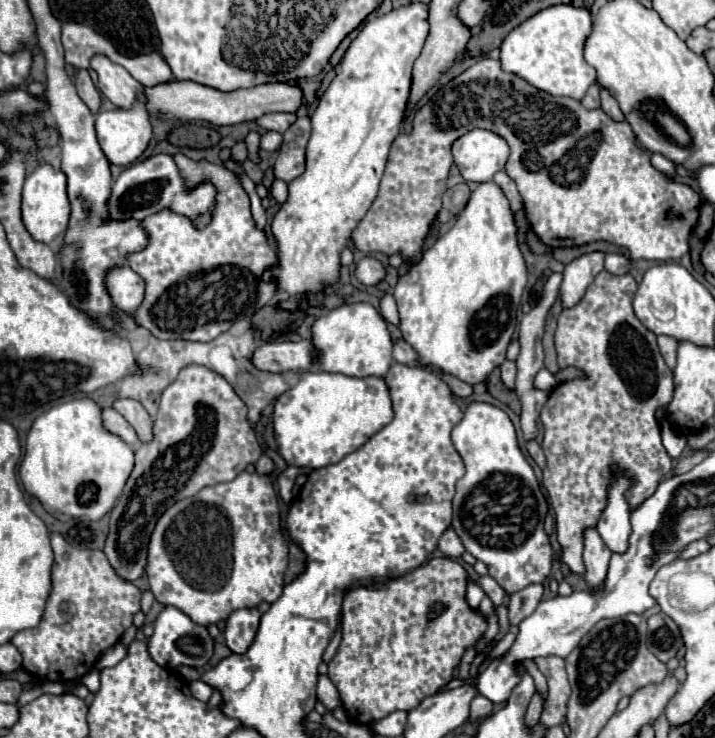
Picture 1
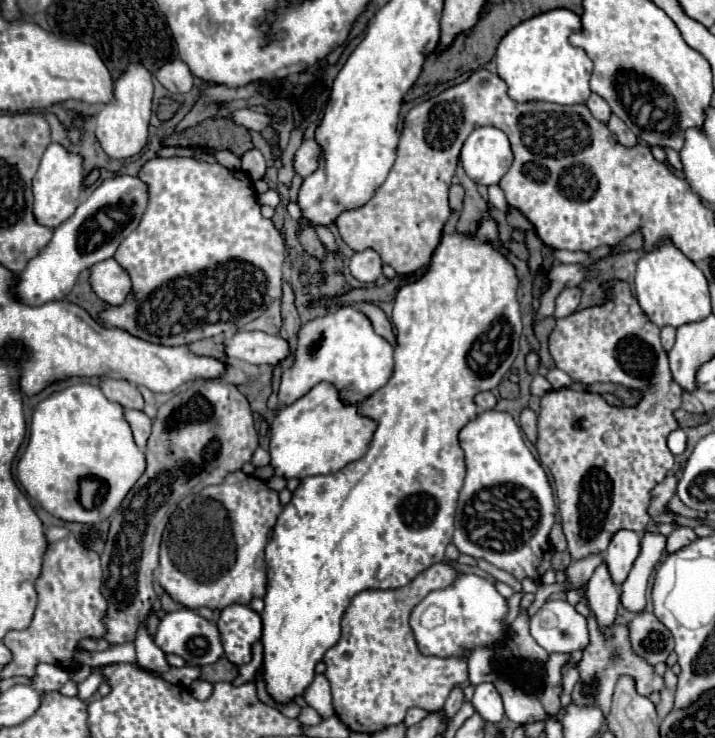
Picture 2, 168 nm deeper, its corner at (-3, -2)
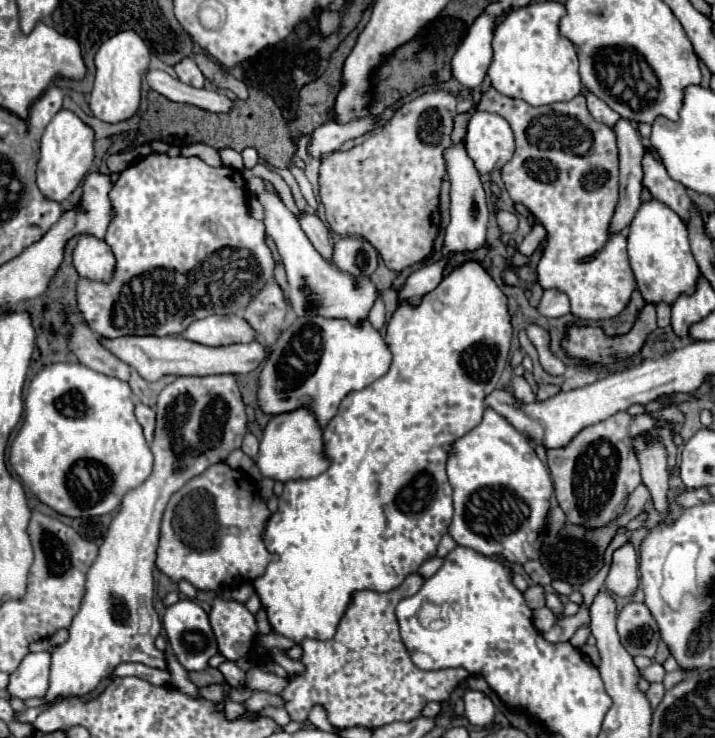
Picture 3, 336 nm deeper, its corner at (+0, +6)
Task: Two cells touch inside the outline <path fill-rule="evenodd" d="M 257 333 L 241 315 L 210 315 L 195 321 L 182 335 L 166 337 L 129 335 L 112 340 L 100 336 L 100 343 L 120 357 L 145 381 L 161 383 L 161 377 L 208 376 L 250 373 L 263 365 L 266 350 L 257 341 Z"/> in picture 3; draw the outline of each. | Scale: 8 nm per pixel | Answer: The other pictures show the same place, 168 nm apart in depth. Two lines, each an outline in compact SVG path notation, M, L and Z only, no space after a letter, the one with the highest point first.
M210 315L195 321L185 329L182 337L201 345L221 347L256 341L257 333L241 315Z
M129 335L123 337L116 337L112 340L100 336L100 343L104 345L108 351L111 351L113 355L120 357L121 361L127 363L132 370L135 370L139 376L143 377L145 381L161 383L161 377L165 375L171 375L169 378L182 377L182 376L208 376L218 374L245 374L250 373L254 369L257 369L260 365L263 365L264 358L266 357L266 350L257 340L251 343L237 343L234 345L226 345L221 347L212 347L208 345L201 345L201 343L195 343L185 339L182 335L169 335L166 337L156 336L137 336Z

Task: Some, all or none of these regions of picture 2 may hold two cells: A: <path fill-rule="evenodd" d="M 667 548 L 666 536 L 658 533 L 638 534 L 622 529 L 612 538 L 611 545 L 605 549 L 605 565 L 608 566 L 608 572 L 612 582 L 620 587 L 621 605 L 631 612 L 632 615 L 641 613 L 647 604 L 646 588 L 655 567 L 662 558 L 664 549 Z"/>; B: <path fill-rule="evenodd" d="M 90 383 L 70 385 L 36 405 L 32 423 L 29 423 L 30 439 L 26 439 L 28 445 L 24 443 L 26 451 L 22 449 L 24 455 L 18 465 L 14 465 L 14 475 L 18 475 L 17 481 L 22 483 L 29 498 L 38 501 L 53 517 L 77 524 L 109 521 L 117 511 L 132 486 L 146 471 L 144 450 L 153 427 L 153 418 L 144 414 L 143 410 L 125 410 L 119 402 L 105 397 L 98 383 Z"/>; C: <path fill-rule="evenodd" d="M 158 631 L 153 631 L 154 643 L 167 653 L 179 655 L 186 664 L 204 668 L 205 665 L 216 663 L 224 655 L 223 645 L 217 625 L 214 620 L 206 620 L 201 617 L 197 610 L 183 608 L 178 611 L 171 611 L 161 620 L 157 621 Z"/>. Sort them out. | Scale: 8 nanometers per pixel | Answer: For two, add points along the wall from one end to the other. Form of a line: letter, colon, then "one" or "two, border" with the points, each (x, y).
A: two, border (641, 534), (639, 552), (620, 586)
B: two, border (125, 410), (125, 419), (130, 425), (133, 441), (143, 451)
C: one

